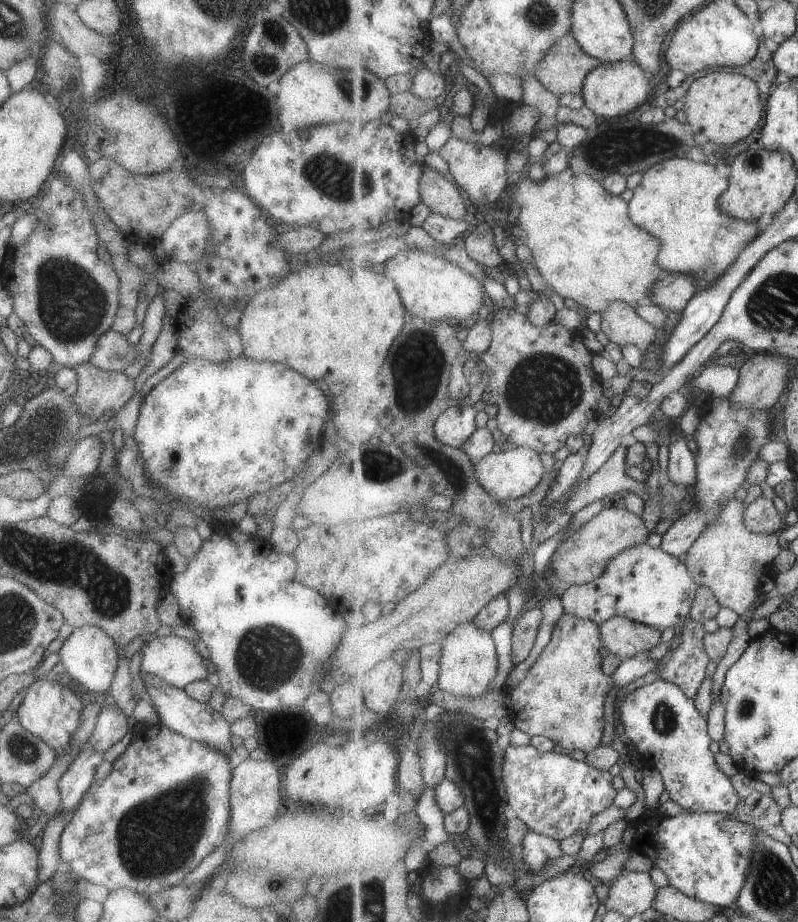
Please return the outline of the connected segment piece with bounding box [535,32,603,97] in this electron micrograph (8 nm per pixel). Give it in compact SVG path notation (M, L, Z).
M573 32L563 36L549 51L548 54L538 63L537 78L558 97L564 94L583 94L588 75L596 70L603 60L592 56L585 51L580 41Z

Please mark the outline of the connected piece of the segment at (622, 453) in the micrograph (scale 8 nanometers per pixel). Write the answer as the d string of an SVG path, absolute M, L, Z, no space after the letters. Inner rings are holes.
M628 435L610 460L577 488L566 503L564 513L574 516L580 510L584 510L588 504L600 499L610 499L617 493L633 491L645 499L647 483L638 482L632 476L628 476L628 451L637 442L636 436Z

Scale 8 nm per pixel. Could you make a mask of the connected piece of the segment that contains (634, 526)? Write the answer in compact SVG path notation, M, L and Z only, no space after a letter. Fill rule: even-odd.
M608 505L558 547L552 556L554 576L571 585L583 585L596 580L606 572L615 556L631 546L645 543L653 531L650 527L641 515Z

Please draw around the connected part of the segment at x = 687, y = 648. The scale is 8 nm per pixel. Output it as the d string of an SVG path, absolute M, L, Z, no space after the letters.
M691 618L684 626L678 647L664 656L654 670L658 678L679 684L693 699L698 696L712 662L705 645L707 634L705 624Z

